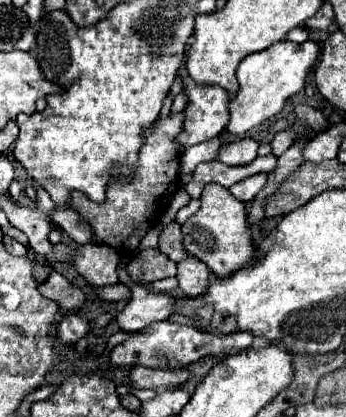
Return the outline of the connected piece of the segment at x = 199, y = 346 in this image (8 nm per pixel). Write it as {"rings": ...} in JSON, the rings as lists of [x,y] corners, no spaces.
{"rings":[[[156,321],[150,327],[146,327],[142,333],[136,333],[134,337],[128,337],[124,343],[116,345],[112,351],[112,363],[114,365],[144,365],[154,369],[172,369],[180,365],[194,363],[204,357],[220,357],[228,351],[242,351],[252,345],[250,333],[236,333],[236,335],[214,335],[208,331],[200,331],[196,327],[170,323],[170,321]]]}

